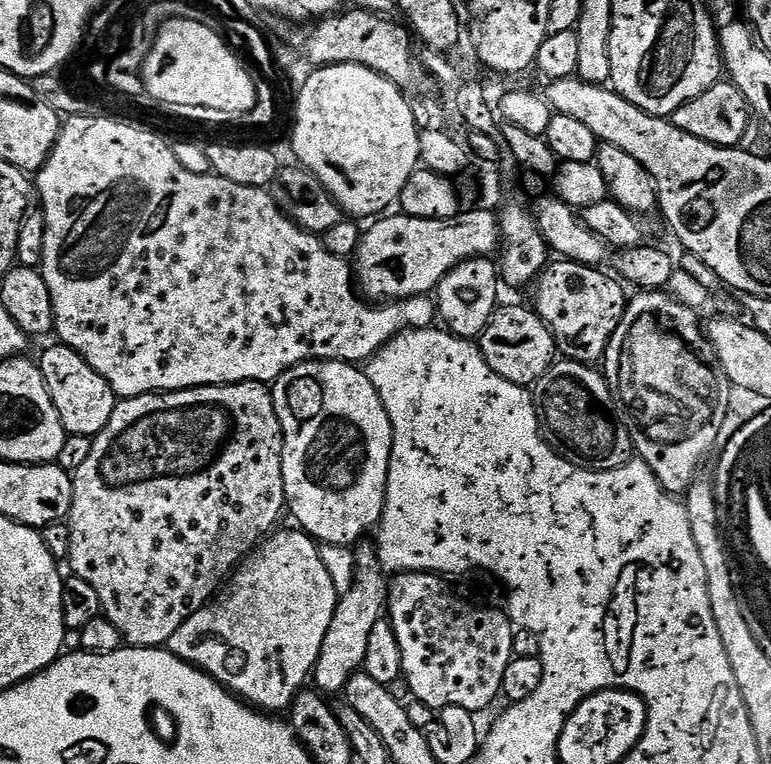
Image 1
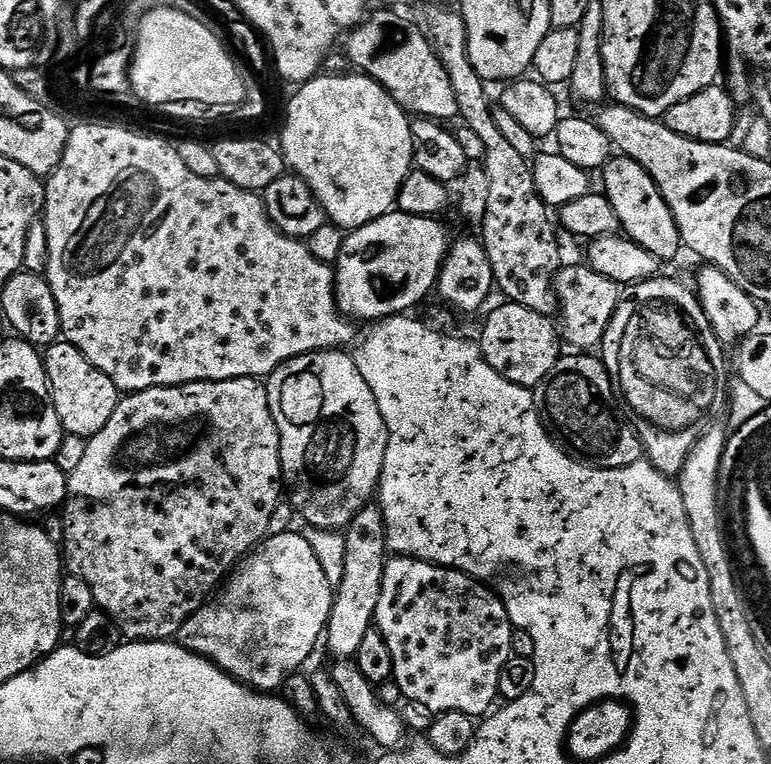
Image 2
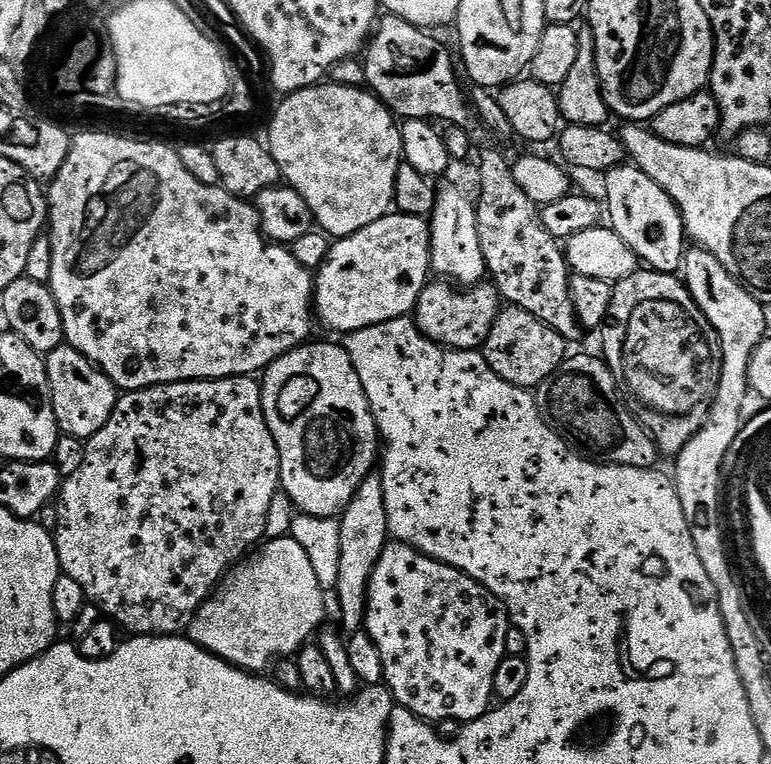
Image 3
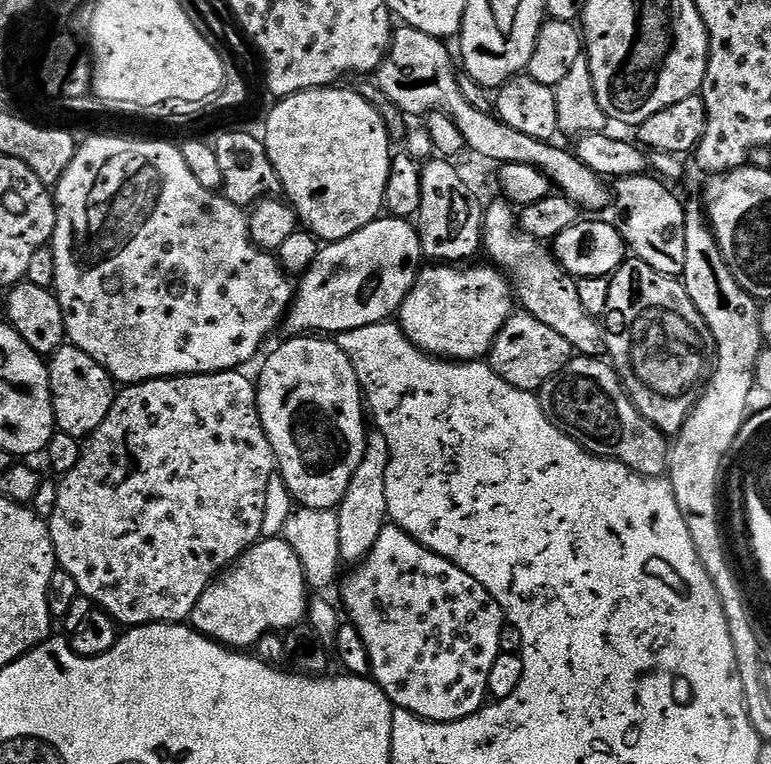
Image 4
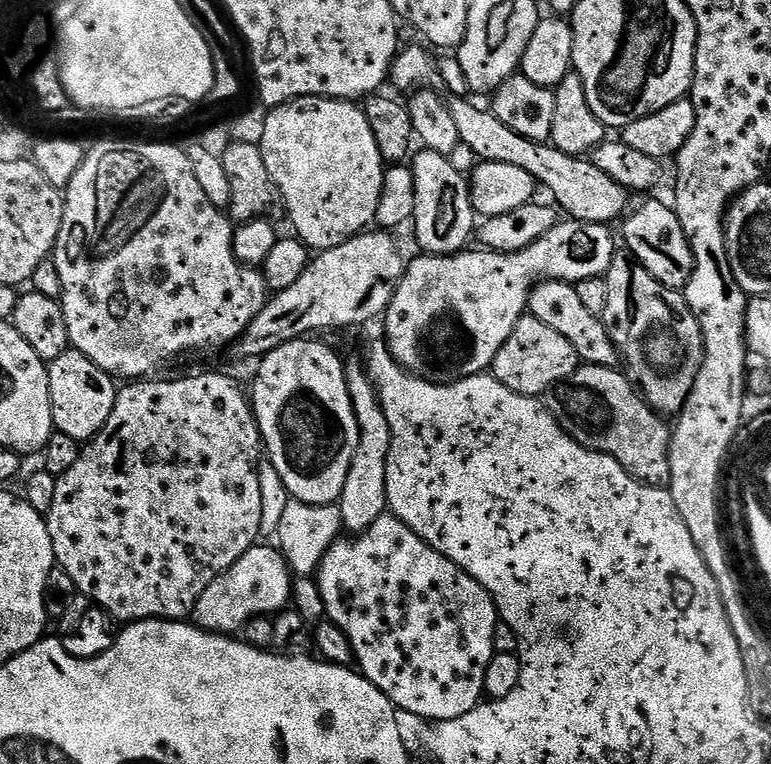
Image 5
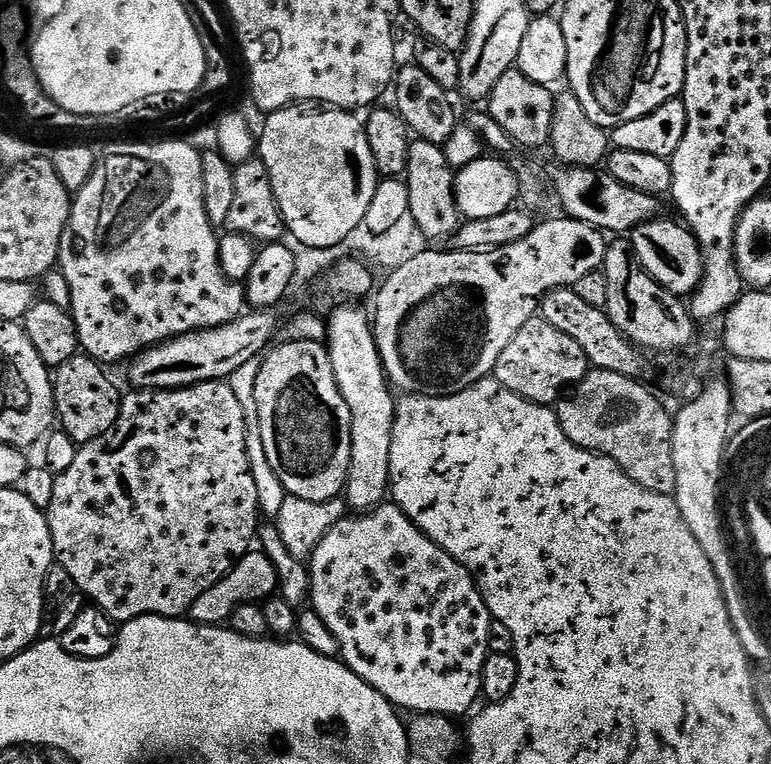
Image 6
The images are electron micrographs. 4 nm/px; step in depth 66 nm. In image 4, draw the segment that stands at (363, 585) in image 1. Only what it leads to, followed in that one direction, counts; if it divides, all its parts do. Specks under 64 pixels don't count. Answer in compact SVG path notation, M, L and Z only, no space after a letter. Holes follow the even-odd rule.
M373 431L367 437L364 446L362 466L354 470L354 478L350 478L350 486L346 489L346 498L342 498L338 514L338 546L340 558L345 565L355 566L364 561L374 550L374 542L378 542L378 534L389 523L390 517L386 506L386 466L390 462L390 450L383 433Z

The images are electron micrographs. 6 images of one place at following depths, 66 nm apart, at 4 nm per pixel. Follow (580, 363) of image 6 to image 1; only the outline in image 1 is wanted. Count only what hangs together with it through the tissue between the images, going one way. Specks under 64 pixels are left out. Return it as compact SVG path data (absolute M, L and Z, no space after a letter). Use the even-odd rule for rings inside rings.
M516 304L497 307L478 338L478 343L490 370L506 378L506 382L521 386L535 385L536 381L545 376L558 356L556 339L544 325L544 319L531 307L519 308Z

